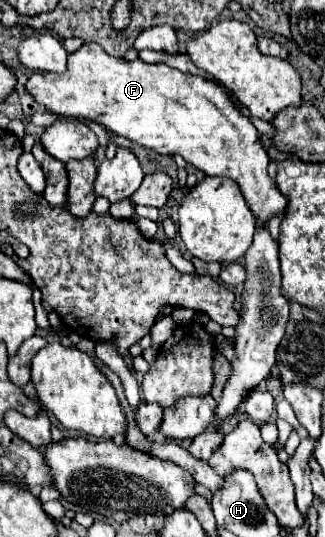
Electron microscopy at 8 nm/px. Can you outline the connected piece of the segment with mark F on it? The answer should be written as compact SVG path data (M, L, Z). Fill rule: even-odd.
M90 42L68 56L66 72L32 74L26 82L26 92L46 112L98 122L108 132L158 154L180 154L206 176L232 178L240 186L258 224L266 224L270 216L286 210L286 196L266 172L268 154L258 130L218 82L184 74L166 64L146 64L140 58L134 62L114 58L102 46Z

